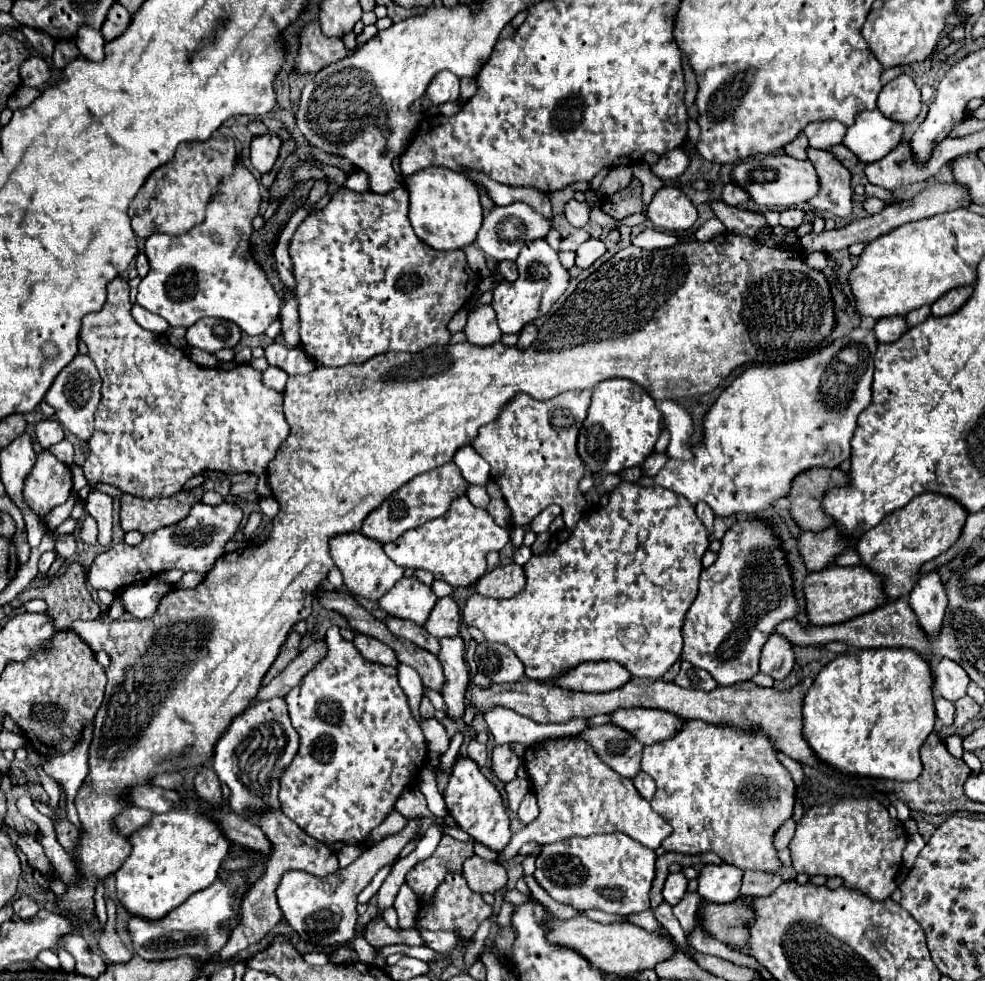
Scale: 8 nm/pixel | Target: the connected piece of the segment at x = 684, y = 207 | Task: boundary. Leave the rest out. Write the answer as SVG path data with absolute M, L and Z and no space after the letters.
M663 186L655 192L653 202L647 208L647 218L659 230L683 232L695 224L697 210L679 188Z

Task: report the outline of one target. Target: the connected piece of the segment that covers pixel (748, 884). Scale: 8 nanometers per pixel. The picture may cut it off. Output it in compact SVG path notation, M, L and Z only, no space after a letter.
M743 872L741 892L751 896L769 896L781 882L781 876L775 872Z

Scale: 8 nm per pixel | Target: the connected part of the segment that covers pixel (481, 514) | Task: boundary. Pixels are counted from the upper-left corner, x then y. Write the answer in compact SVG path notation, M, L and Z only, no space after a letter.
M467 496L455 498L445 516L425 522L399 540L385 544L385 554L395 560L405 570L427 570L437 580L445 580L451 586L475 586L477 580L487 572L485 556L491 550L501 550L509 540L509 532L495 524L491 514L485 508L477 508L469 502Z

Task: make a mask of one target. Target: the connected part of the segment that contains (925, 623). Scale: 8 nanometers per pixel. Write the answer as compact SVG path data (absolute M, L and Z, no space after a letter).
M939 572L925 574L909 594L909 604L919 620L921 630L929 638L937 638L947 608L947 594Z

